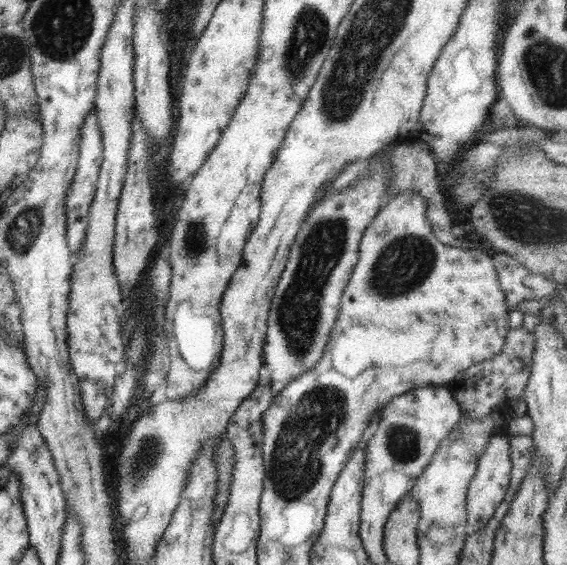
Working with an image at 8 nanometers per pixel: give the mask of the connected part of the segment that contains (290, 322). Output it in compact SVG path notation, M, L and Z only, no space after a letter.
M383 150L373 154L369 160L368 172L352 186L327 195L321 194L319 201L307 212L295 243L292 243L287 265L275 288L267 320L267 333L263 346L263 362L271 372L271 392L279 393L290 382L315 368L320 363L323 351L330 340L331 330L339 316L340 299L351 277L353 268L359 259L359 244L367 226L389 200L390 181L385 161L382 160Z

